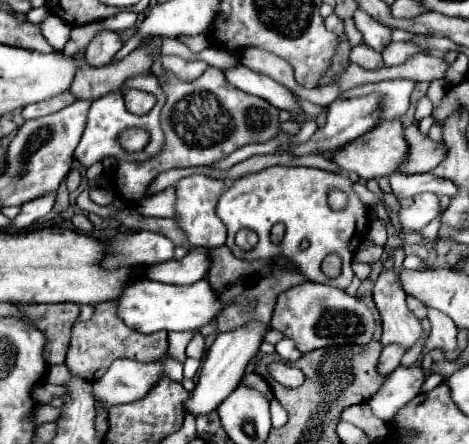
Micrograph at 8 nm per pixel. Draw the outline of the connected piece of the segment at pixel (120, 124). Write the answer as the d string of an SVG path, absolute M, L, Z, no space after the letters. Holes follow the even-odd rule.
M152 71L148 73L140 73L140 75L134 75L130 79L130 89L140 89L140 91L146 91L146 93L152 93L156 97L156 105L150 113L146 115L132 115L126 105L124 105L124 93L122 91L112 91L112 93L106 93L102 95L100 99L96 99L90 107L90 113L88 113L88 123L86 123L86 129L84 129L84 135L74 151L74 159L82 165L82 167L90 167L106 157L116 157L116 159L128 159L128 161L144 161L152 155L158 153L158 149L162 147L164 143L164 133L160 129L160 109L164 105L164 93L158 85L158 79ZM128 127L140 127L144 129L148 135L150 135L150 143L142 149L142 151L126 151L122 145L120 145L120 133L126 131Z

